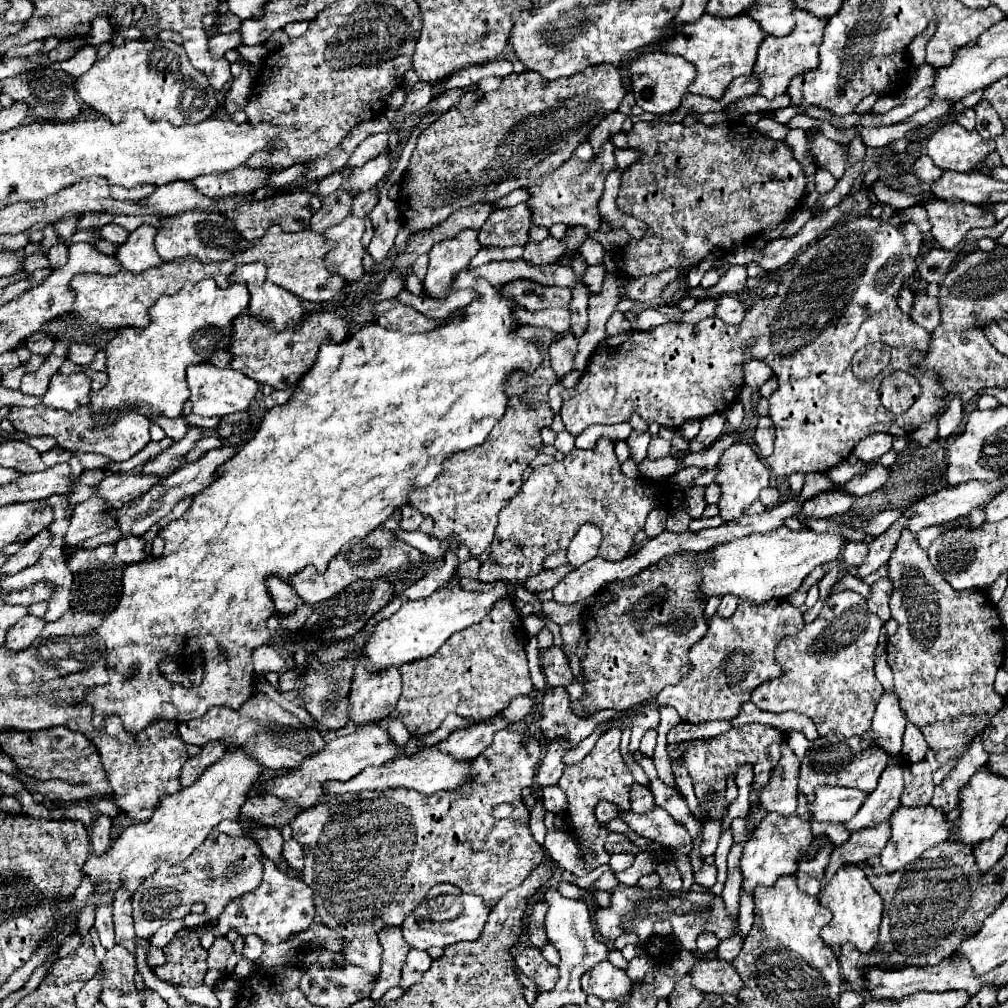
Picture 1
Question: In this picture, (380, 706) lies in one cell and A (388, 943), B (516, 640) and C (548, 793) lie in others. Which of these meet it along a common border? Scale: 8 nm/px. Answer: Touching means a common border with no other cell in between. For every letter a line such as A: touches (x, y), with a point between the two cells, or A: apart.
A: apart
B: touches (400, 678)
C: apart

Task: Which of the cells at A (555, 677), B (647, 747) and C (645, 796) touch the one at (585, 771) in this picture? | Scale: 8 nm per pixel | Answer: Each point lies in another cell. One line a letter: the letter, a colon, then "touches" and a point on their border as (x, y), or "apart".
A: apart
B: apart
C: touches (630, 795)

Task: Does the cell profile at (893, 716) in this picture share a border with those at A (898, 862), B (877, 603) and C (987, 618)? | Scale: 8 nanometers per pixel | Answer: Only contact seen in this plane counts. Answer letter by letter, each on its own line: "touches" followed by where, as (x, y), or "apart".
A: apart
B: apart
C: touches (900, 706)

